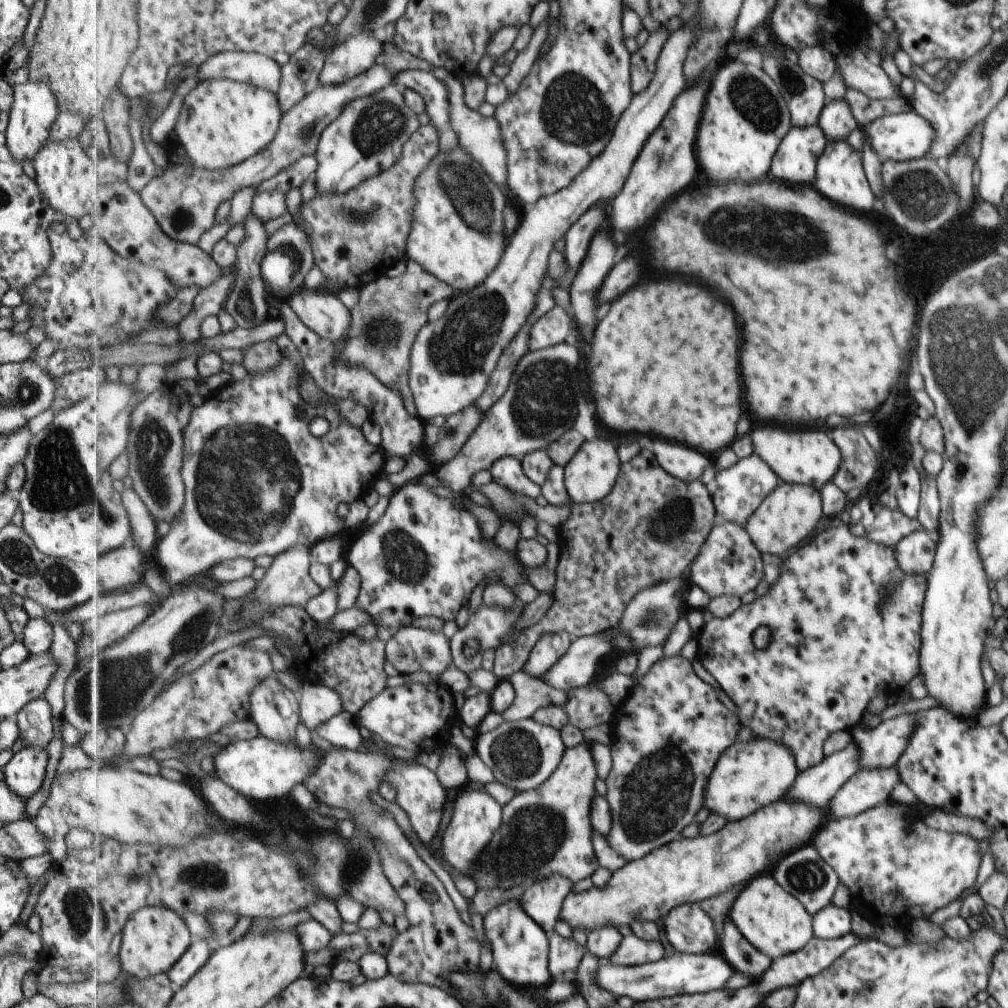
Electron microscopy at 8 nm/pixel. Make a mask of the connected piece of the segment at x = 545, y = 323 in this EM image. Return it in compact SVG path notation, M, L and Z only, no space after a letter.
M553 308L549 314L533 324L529 340L530 350L547 349L559 342L565 342L571 332L571 322L571 316L563 308Z

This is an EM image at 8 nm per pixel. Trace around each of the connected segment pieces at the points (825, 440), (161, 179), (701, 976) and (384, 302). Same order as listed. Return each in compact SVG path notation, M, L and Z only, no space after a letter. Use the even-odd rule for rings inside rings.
M755 428L753 438L754 455L763 459L782 483L798 483L821 490L828 481L833 481L834 475L841 465L841 452L837 444L819 430L801 430L787 432L779 428Z
M377 64L365 70L361 76L345 80L343 84L320 84L313 92L307 94L299 105L283 114L274 142L262 153L229 170L203 170L191 165L173 164L163 170L161 176L157 174L139 194L165 234L179 242L199 245L203 234L215 225L215 214L223 202L230 202L231 198L245 187L259 187L265 180L277 176L281 170L289 168L303 156L316 155L319 140L327 126L330 126L335 118L339 118L351 102L377 94L389 84L395 83L395 75L396 72L391 72L387 66Z
M674 950L674 954L659 962L626 966L609 963L599 968L597 984L617 996L627 996L633 1002L651 1001L665 996L681 996L681 994L697 994L723 989L733 975L734 968L718 953L688 954Z
M410 260L406 264L407 270L400 276L395 278L382 277L359 289L360 299L355 308L350 311L353 314L353 320L351 320L349 340L338 341L336 346L337 352L341 352L341 358L343 358L345 366L351 366L351 364L367 366L371 373L379 378L380 382L383 382L389 388L393 388L393 390L397 390L403 396L409 414L418 417L415 398L410 388L411 348L415 345L419 330L422 330L429 320L429 308L435 302L441 302L441 300L449 302L457 295L457 292L451 284L442 282L433 274L430 274L429 271L425 271L423 267L419 266L419 262Z

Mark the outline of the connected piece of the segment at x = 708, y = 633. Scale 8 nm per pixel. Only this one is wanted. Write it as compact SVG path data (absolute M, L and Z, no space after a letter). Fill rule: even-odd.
M835 523L833 526L815 536L805 546L797 548L796 552L782 560L783 572L776 582L769 585L767 591L759 598L755 598L750 604L743 604L741 608L729 618L713 618L705 622L698 634L699 660L705 670L719 683L721 690L736 705L737 714L742 726L749 728L754 736L766 740L783 742L794 752L798 771L810 769L819 765L825 757L822 746L827 742L835 730L843 731L843 728L853 728L853 724L859 724L859 718L865 710L865 706L871 698L883 694L883 696L897 696L897 692L920 672L917 666L917 652L919 650L919 614L922 614L922 606L925 603L926 576L924 574L903 574L898 560L894 555L894 548L882 543L869 541L867 538L855 537L851 534L851 526ZM764 626L769 631L769 641L764 649L755 648L753 644L753 632Z

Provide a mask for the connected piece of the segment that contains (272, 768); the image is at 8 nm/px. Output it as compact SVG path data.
M260 735L249 741L230 743L214 758L217 776L222 782L251 800L291 796L293 788L297 784L304 786L307 778L311 778L311 774L319 770L319 762L323 762L323 750L317 750L315 741L312 740L309 746L302 749L295 740L293 736L291 742L281 743Z

